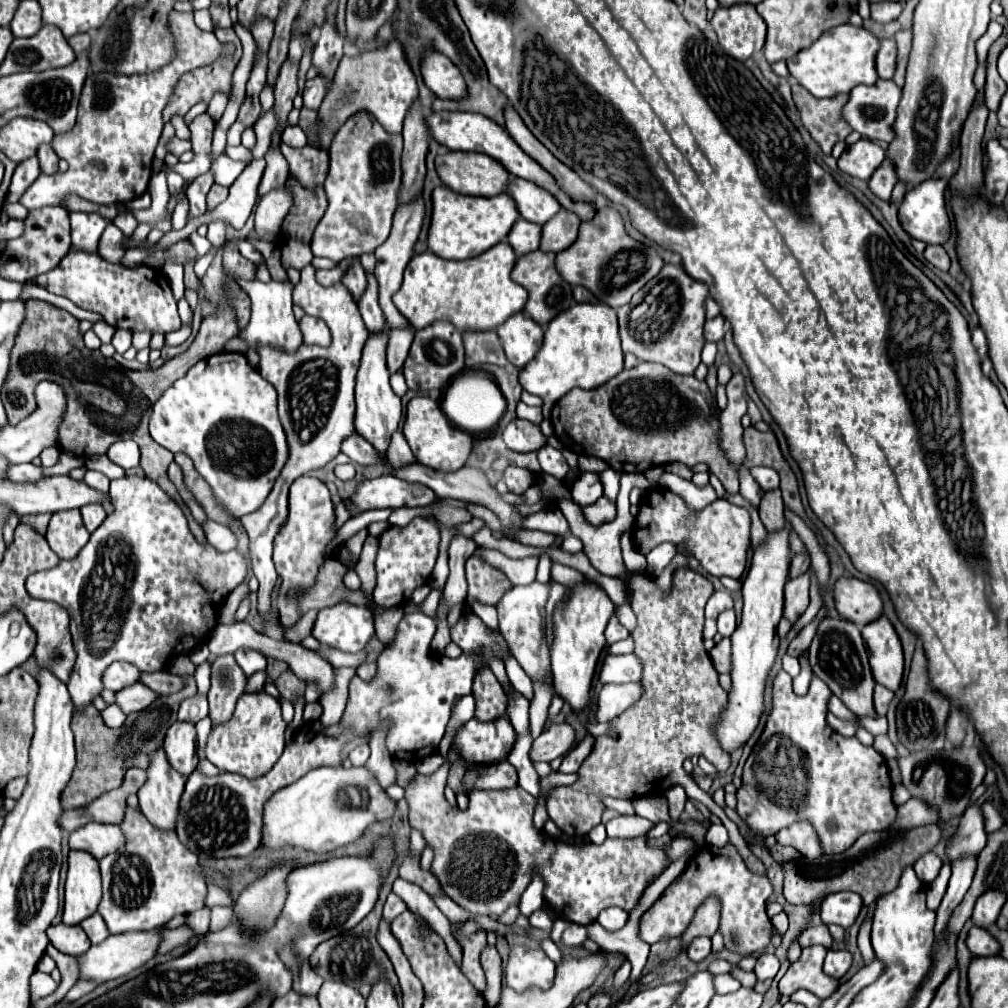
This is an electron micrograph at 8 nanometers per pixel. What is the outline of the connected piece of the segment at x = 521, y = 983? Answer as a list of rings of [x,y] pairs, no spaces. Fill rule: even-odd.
[[[509,945],[509,959],[505,965],[505,983],[515,991],[525,991],[531,985],[549,989],[555,977],[555,963],[539,949],[525,945]]]

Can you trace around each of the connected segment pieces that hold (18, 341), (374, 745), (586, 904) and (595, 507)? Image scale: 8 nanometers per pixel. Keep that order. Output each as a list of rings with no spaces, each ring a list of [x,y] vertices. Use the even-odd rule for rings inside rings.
[[[29,299],[25,301],[25,321],[19,327],[19,333],[15,337],[15,345],[11,349],[11,363],[9,363],[9,375],[3,383],[3,407],[9,415],[9,425],[17,425],[23,421],[35,407],[35,387],[39,381],[55,381],[63,387],[69,401],[73,401],[73,429],[59,429],[59,445],[63,451],[71,451],[77,457],[91,457],[91,455],[103,455],[107,453],[109,445],[121,439],[131,439],[141,449],[141,469],[143,473],[159,483],[159,487],[175,499],[175,503],[183,509],[191,533],[203,543],[205,535],[199,523],[193,521],[193,515],[189,507],[179,497],[175,485],[167,477],[167,467],[173,461],[173,453],[163,449],[159,443],[155,443],[149,435],[147,423],[151,415],[153,403],[163,395],[167,387],[171,387],[179,377],[187,373],[195,361],[201,361],[203,357],[215,355],[223,349],[223,345],[239,333],[235,313],[231,307],[219,307],[215,305],[215,313],[207,319],[203,319],[199,333],[195,335],[195,341],[185,353],[175,355],[159,369],[147,369],[147,371],[131,371],[123,369],[113,359],[107,359],[101,355],[101,351],[91,351],[83,343],[83,335],[79,331],[79,321],[63,311],[57,309],[51,303]],[[71,349],[79,349],[81,357],[73,359],[73,369],[67,363],[67,353]]]
[[[375,729],[375,733],[369,739],[369,747],[371,747],[371,757],[367,761],[367,769],[371,769],[379,781],[381,787],[389,787],[395,785],[397,781],[397,771],[393,767],[393,759],[387,753],[385,747],[385,737],[387,733],[383,733],[383,729]]]
[[[447,735],[438,747],[439,754],[445,762],[441,769],[431,775],[417,775],[411,785],[405,789],[405,799],[409,801],[409,823],[413,829],[419,829],[423,833],[423,839],[433,849],[433,863],[431,873],[437,877],[441,891],[451,897],[459,907],[463,907],[469,913],[475,915],[503,915],[511,905],[519,905],[523,891],[533,879],[533,873],[537,871],[543,879],[543,899],[553,909],[555,917],[573,921],[577,925],[589,925],[597,919],[597,915],[607,907],[621,907],[625,911],[631,911],[647,885],[659,877],[669,861],[675,861],[683,853],[687,853],[693,847],[693,839],[677,837],[673,843],[669,843],[665,849],[651,849],[647,845],[645,835],[635,839],[605,839],[603,845],[571,845],[553,837],[547,837],[541,829],[533,825],[533,811],[537,799],[527,793],[523,787],[515,785],[511,789],[475,789],[469,793],[469,807],[461,811],[459,807],[451,807],[445,799],[444,790],[450,769],[448,751],[453,735]]]
[[[601,497],[599,501],[595,501],[593,505],[583,507],[581,511],[583,511],[585,521],[591,523],[591,525],[595,525],[595,527],[613,521],[613,519],[615,519],[615,513],[617,513],[615,505],[613,505],[609,499],[605,499],[605,497]]]

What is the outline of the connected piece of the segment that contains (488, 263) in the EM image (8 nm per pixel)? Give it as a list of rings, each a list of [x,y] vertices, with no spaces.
[[[507,241],[465,261],[441,259],[431,251],[413,255],[407,263],[403,285],[393,295],[393,303],[415,329],[423,329],[439,319],[453,323],[461,333],[497,329],[507,317],[523,311],[527,301],[527,291],[509,277],[515,261],[517,257]]]

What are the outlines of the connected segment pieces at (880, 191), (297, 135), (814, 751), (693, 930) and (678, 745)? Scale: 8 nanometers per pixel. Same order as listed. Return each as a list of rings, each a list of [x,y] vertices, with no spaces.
[[[883,161],[879,165],[879,169],[873,173],[873,177],[869,179],[869,187],[871,191],[881,197],[881,199],[889,199],[891,191],[895,187],[895,165],[891,165],[891,161]]]
[[[287,127],[281,135],[283,143],[289,147],[305,147],[307,145],[307,137],[301,135],[301,131],[297,127]]]
[[[779,671],[773,683],[773,711],[767,719],[767,733],[763,731],[753,747],[753,753],[743,767],[743,787],[737,791],[737,813],[751,833],[767,837],[795,821],[809,821],[817,831],[825,855],[843,853],[863,833],[889,827],[897,815],[891,801],[891,779],[885,759],[867,745],[861,745],[861,751],[843,751],[847,739],[841,737],[839,741],[839,737],[833,735],[833,729],[827,723],[827,701],[831,695],[831,689],[819,677],[813,677],[807,695],[797,697],[791,689],[791,677],[785,671]]]
[[[711,897],[711,901],[703,903],[697,909],[693,923],[683,933],[683,937],[681,937],[681,949],[687,951],[687,947],[691,945],[691,941],[695,937],[701,937],[701,935],[713,937],[715,931],[717,931],[717,925],[719,925],[719,901]]]
[[[677,569],[669,593],[663,593],[655,577],[647,571],[631,573],[631,581],[627,581],[625,587],[629,605],[637,617],[637,627],[629,637],[635,641],[633,653],[643,665],[643,697],[619,717],[611,719],[611,733],[597,737],[591,755],[579,767],[579,779],[569,787],[551,791],[547,799],[549,817],[565,835],[587,835],[601,823],[605,797],[637,799],[655,793],[661,795],[669,787],[681,785],[687,797],[707,805],[725,823],[731,843],[749,871],[765,875],[765,865],[751,853],[737,825],[727,819],[725,811],[717,807],[683,769],[683,761],[693,756],[705,757],[719,772],[725,772],[731,765],[730,755],[711,735],[711,723],[727,705],[727,691],[721,689],[713,661],[703,647],[703,609],[713,595],[713,583],[691,569]]]

